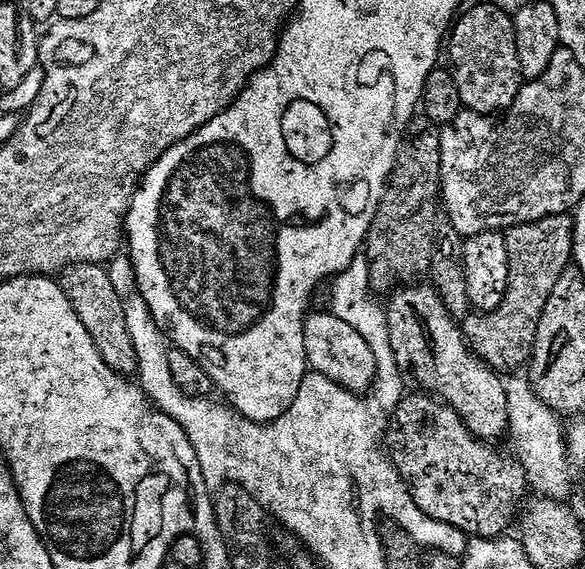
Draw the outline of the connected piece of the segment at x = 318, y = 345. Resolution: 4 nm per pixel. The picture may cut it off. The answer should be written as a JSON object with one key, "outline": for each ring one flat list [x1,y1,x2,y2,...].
{"outline":[[324,309,317,315,309,314,304,320,304,340,309,368,317,375,330,377,350,391,363,392,364,386,376,378,376,363,370,345,363,339,357,329,352,328,341,318,333,315,331,310]]}

